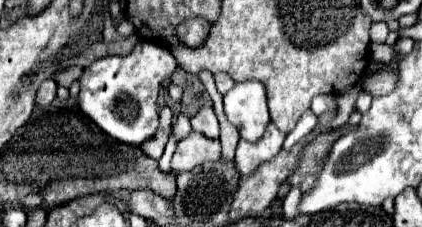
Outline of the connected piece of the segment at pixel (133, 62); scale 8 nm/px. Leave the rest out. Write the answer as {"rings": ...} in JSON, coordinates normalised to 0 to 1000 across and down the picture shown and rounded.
{"rings":[[[329,185],[301,247],[249,247],[211,282],[187,344],[192,485],[273,617],[339,634],[377,555],[377,396],[419,300],[419,264],[396,220],[372,185]]]}

